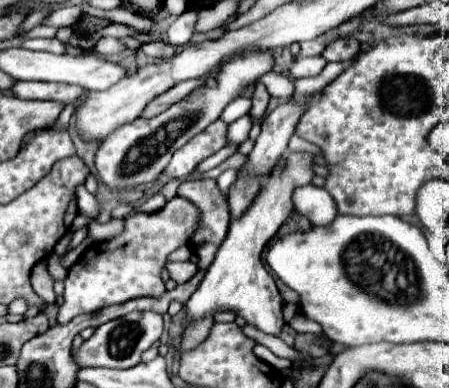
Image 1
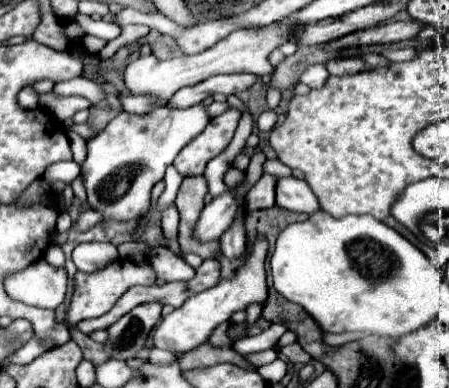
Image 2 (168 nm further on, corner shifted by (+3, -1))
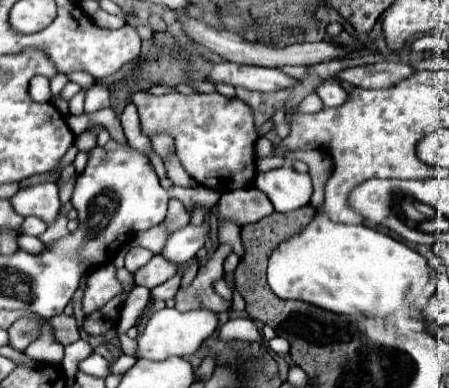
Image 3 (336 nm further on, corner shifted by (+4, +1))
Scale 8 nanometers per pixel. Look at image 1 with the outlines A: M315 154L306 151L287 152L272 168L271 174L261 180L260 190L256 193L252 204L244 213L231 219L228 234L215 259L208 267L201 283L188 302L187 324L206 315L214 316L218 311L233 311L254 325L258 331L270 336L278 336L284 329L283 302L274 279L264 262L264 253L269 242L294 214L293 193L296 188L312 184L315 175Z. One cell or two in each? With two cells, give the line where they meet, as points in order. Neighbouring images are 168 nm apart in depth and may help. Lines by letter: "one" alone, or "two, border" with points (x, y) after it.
A: one

